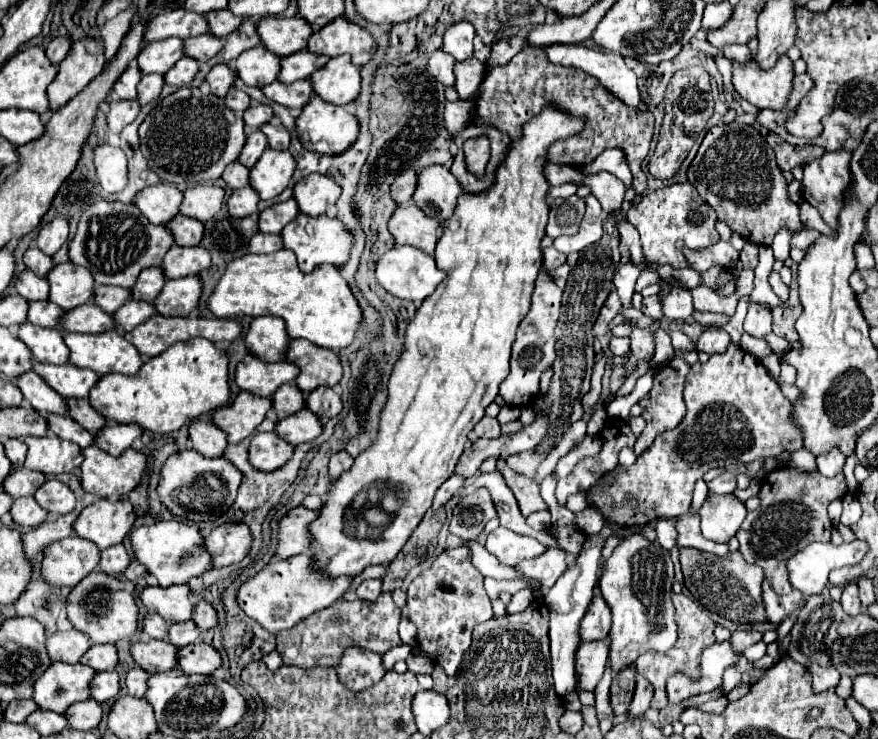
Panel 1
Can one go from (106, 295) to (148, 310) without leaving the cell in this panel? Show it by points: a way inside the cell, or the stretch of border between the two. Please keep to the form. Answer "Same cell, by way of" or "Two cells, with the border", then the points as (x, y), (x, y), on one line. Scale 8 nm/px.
Two cells, with the border (113, 315), (119, 308), (121, 308), (121, 306), (123, 306), (123, 304), (126, 304), (131, 299)

